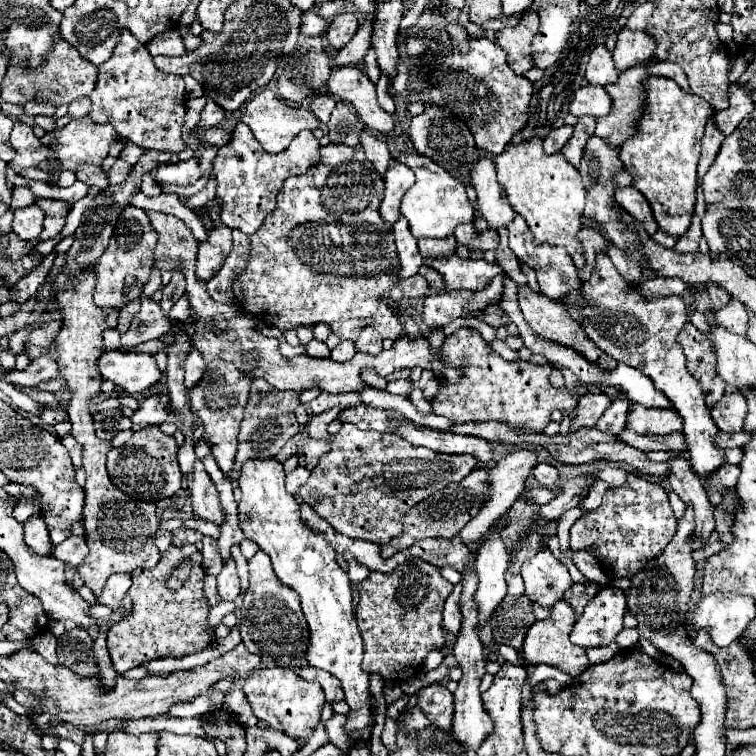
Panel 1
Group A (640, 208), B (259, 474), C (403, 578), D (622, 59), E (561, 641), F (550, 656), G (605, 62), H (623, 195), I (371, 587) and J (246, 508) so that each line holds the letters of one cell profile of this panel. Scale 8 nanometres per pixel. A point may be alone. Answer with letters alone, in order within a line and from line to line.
A H
B J
C I
D
E F
G

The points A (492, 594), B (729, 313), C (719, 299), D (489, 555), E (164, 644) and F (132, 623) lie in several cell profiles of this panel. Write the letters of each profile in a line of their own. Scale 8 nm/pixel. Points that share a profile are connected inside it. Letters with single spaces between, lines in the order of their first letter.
A D
B
C
E F

